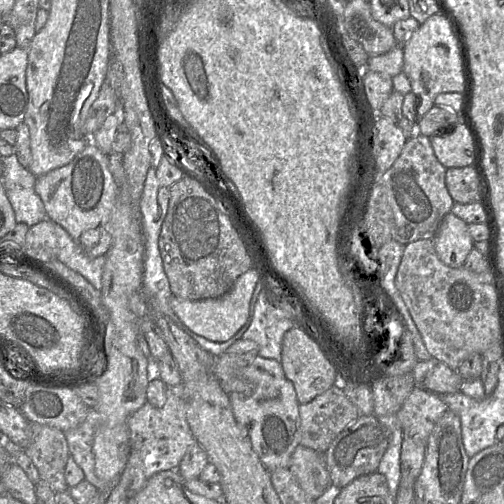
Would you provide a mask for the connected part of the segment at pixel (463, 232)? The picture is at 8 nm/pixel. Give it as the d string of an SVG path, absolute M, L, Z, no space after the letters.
M452 212L443 218L434 237L434 244L439 259L451 268L463 267L474 248L468 224Z

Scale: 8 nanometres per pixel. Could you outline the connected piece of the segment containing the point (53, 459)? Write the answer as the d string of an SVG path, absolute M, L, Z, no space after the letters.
M32 423L32 442L24 450L38 469L40 478L46 481L55 493L69 490L65 479L65 466L70 452L63 431L54 427Z

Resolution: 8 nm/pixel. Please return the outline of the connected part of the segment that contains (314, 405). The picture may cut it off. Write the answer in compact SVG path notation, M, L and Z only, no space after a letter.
M337 385L321 395L315 397L307 404L299 405L300 416L300 445L311 448L317 452L325 453L335 437L346 426L359 417L356 406L347 398Z

